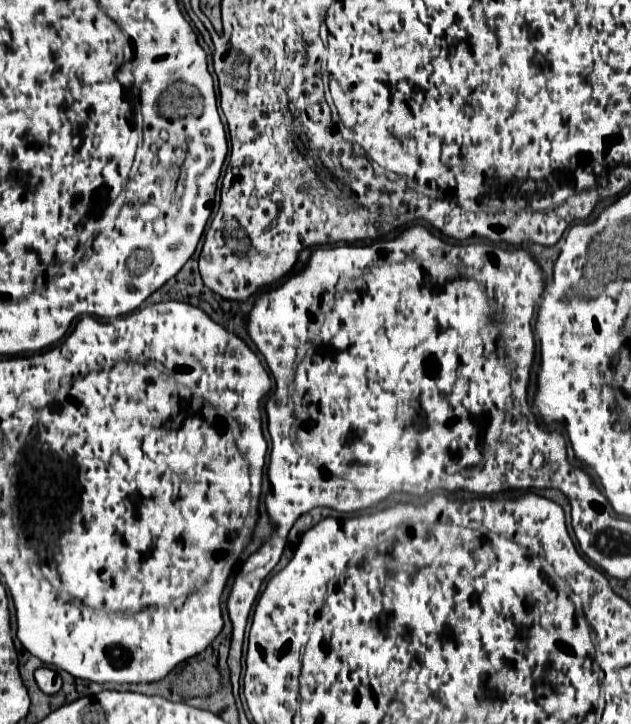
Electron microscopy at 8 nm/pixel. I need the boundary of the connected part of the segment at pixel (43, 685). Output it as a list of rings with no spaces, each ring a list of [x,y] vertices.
[[[41,666],[35,670],[35,680],[39,684],[39,688],[45,692],[45,694],[55,694],[61,690],[61,676],[59,672],[55,672],[53,668],[47,668],[47,666]]]

